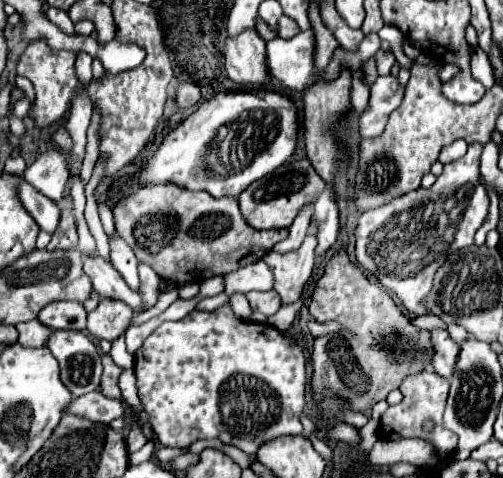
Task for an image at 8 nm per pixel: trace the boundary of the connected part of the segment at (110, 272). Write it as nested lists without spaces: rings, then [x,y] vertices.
[[[84,257],[84,271],[90,275],[94,291],[102,299],[118,299],[126,303],[134,313],[144,311],[142,297],[126,285],[122,275],[118,275],[118,271],[108,261],[102,257]]]

